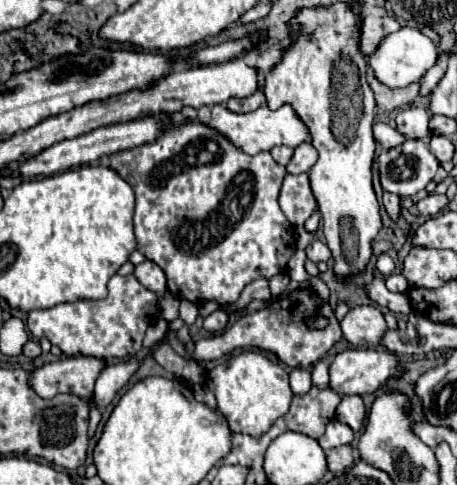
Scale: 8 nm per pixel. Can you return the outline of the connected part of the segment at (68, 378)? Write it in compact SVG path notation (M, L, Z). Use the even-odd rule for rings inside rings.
M91 356L65 358L35 368L29 376L29 386L41 398L51 398L59 392L71 392L87 398L93 392L99 372L105 368L105 360Z

